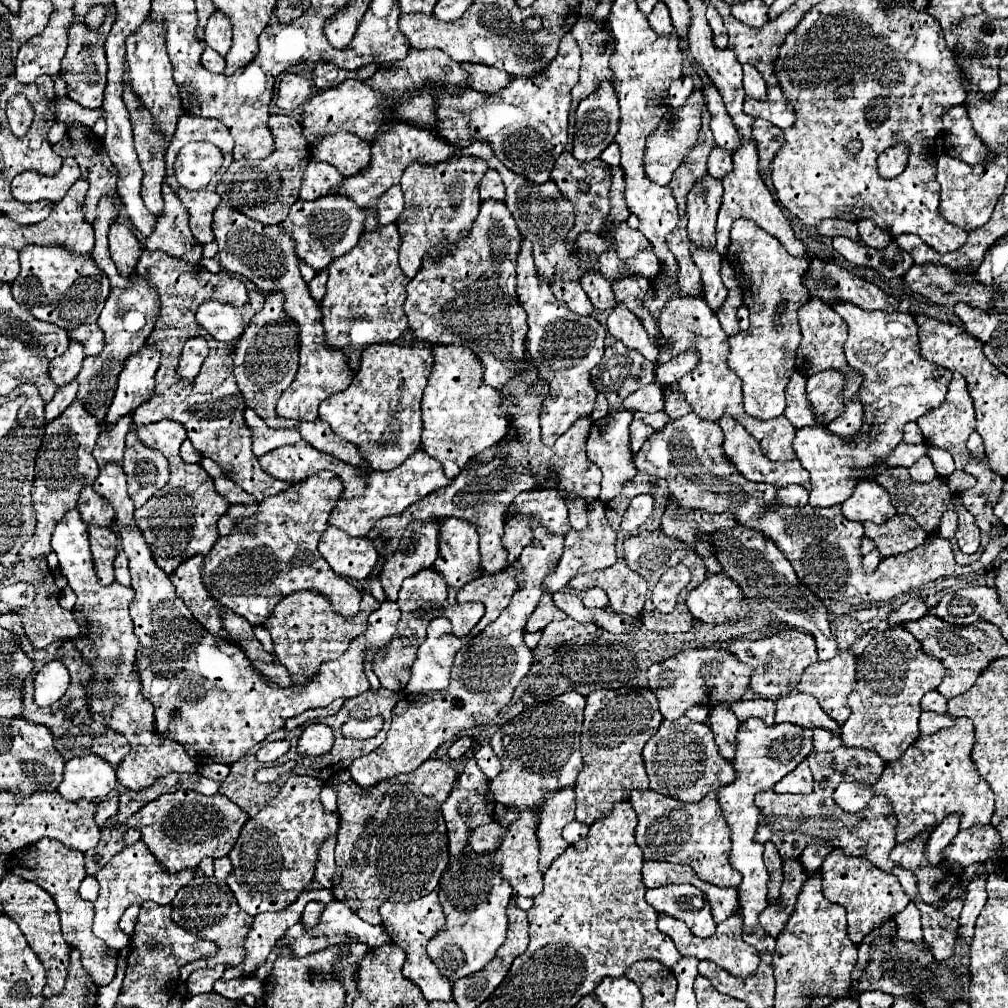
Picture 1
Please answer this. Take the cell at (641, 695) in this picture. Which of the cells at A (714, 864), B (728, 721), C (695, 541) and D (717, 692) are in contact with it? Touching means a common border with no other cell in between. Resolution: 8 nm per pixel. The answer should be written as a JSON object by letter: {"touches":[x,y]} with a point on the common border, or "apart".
{"A":{"touches":[636,789]},"B":"apart","C":"apart","D":{"touches":[657,703]}}

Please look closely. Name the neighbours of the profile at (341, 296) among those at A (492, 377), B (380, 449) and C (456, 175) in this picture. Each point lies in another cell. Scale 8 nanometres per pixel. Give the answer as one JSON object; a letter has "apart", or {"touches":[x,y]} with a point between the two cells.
{"A":{"touches":[403,306]},"B":{"touches":[370,345]},"C":{"touches":[398,253]}}

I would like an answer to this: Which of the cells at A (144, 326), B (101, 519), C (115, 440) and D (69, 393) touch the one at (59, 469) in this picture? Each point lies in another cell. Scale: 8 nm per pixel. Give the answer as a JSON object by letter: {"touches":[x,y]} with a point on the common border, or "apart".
{"A":{"touches":[88,411]},"B":{"touches":[79,493]},"C":{"touches":[93,448]},"D":{"touches":[62,413]}}

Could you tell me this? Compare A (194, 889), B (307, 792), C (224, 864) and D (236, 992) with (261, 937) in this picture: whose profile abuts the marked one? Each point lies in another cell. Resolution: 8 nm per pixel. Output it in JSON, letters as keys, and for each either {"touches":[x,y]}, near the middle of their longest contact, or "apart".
{"A":{"touches":[244,946]},"B":{"touches":[284,907]},"C":"apart","D":{"touches":[237,977]}}

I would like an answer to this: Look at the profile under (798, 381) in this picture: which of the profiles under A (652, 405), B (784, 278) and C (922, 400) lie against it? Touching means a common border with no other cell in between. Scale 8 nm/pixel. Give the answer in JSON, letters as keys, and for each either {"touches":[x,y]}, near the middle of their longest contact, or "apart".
{"A":"apart","B":{"touches":[784,393]},"C":{"touches":[809,425]}}

